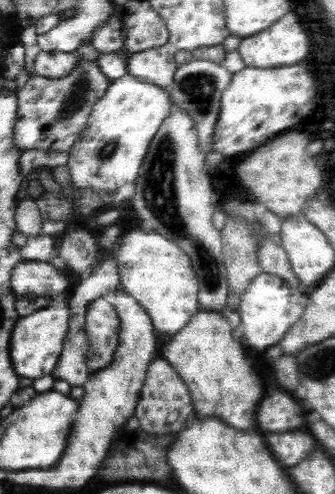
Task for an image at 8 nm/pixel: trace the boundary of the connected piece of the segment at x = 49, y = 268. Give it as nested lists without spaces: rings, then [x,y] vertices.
[[[21,260],[11,274],[11,289],[20,298],[26,294],[54,296],[66,292],[68,278],[47,262]]]

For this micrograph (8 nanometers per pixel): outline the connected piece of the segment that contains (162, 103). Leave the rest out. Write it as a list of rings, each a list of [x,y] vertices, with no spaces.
[[[126,74],[111,82],[94,106],[79,139],[69,148],[67,162],[70,192],[92,189],[100,195],[112,195],[126,184],[136,184],[139,166],[150,147],[157,128],[172,114],[169,89]]]

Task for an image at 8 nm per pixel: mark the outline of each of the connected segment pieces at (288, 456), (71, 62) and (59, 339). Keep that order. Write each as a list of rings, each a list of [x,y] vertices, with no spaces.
[[[299,429],[286,434],[266,434],[266,440],[276,460],[285,467],[296,466],[301,460],[308,458],[316,445],[312,436],[302,434]]]
[[[43,52],[34,60],[34,75],[46,79],[60,79],[68,76],[80,62],[76,52]]]
[[[56,302],[46,308],[40,308],[25,317],[20,317],[11,332],[9,355],[12,368],[20,378],[36,380],[52,375],[54,367],[63,350],[64,339],[69,330],[70,313],[67,302]]]

